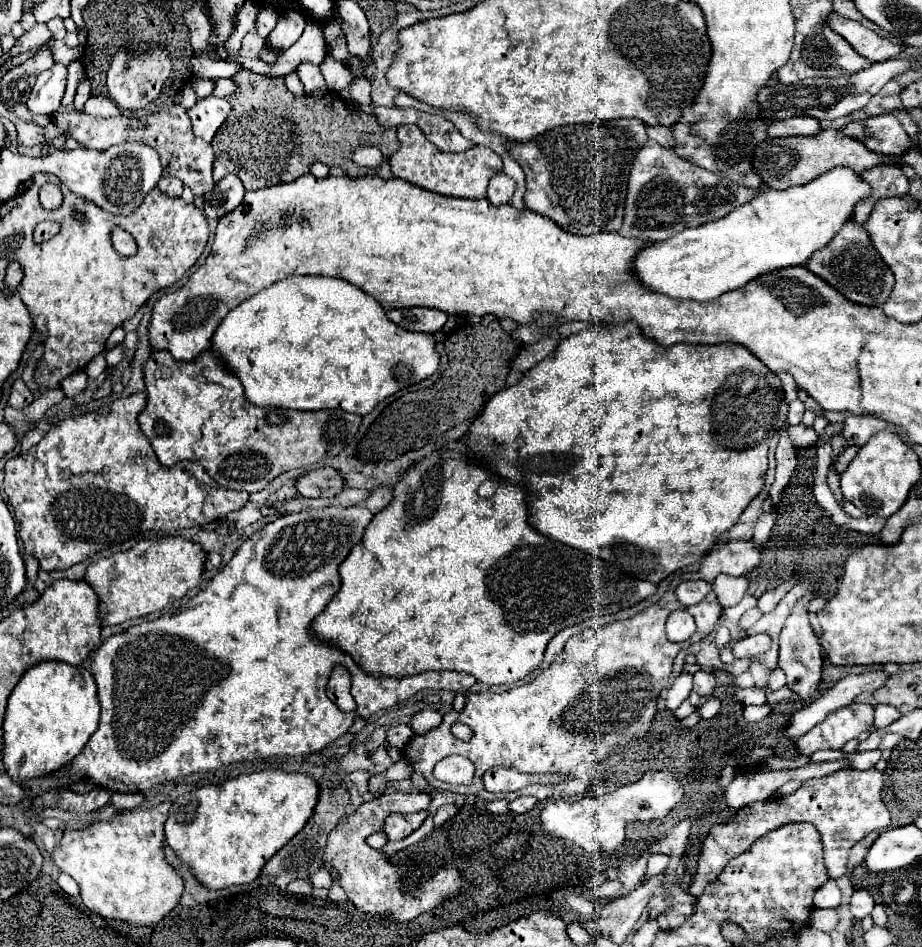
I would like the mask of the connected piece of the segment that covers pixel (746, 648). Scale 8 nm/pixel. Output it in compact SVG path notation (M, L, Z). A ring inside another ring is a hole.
M758 633L758 635L748 635L746 639L738 641L732 645L732 651L734 651L734 657L756 657L756 655L762 655L770 649L770 635L766 633Z

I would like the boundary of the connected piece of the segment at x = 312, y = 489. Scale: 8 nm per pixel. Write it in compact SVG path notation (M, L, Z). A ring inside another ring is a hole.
M334 467L314 469L296 481L302 497L336 497L344 485L346 481L340 477L340 473L336 473Z

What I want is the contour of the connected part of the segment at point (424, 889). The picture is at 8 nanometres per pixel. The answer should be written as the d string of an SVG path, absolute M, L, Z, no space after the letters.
M414 791L414 793L392 793L392 795L382 795L374 801L362 803L358 807L358 811L350 817L342 817L338 821L338 825L332 829L332 833L328 835L328 845L324 851L324 863L330 863L340 879L338 883L342 885L342 889L346 891L348 899L362 911L370 913L370 915L390 915L396 921L410 921L414 917L418 917L424 911L434 909L436 905L440 905L444 901L444 897L456 895L466 881L460 879L460 873L456 873L456 869L440 869L440 873L436 873L432 879L424 881L416 891L402 891L402 873L406 873L406 865L390 865L386 861L386 857L378 851L366 845L366 837L380 831L382 829L382 821L390 811L422 811L428 809L432 797L430 793L422 793L422 791Z

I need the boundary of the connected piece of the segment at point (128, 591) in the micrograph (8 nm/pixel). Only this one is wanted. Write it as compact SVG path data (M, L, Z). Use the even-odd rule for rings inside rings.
M152 537L152 539L142 539L138 541L132 549L124 553L116 553L108 559L98 559L86 569L84 579L90 581L94 591L100 597L100 607L102 607L102 621L104 625L120 625L128 619L138 619L148 613L162 611L166 605L182 599L190 589L198 587L202 583L204 575L204 563L206 563L206 551L200 543L188 541L184 537Z

